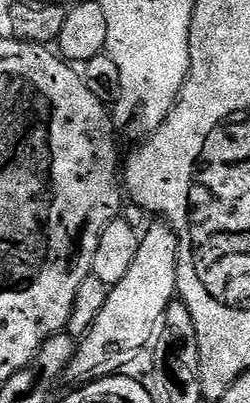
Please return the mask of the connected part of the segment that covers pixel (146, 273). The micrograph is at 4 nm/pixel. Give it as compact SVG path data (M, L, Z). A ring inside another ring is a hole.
M148 224L142 230L133 267L129 267L121 283L108 288L105 307L101 307L93 327L89 327L89 331L78 342L73 359L67 367L66 380L83 383L96 374L114 374L122 370L131 354L152 344L169 303L177 297L175 284L179 240L170 225L159 224Z

